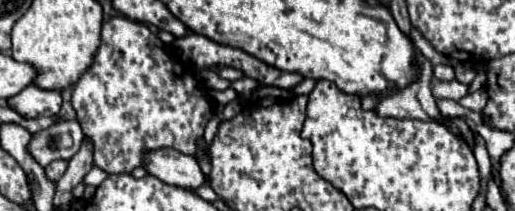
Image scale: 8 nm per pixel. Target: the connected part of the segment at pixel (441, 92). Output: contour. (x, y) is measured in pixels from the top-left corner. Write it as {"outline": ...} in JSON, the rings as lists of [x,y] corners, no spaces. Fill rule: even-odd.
{"outline":[[[456,79],[450,81],[450,83],[436,83],[432,87],[432,93],[438,99],[454,99],[454,101],[460,101],[468,93],[468,85],[462,85]]]}

